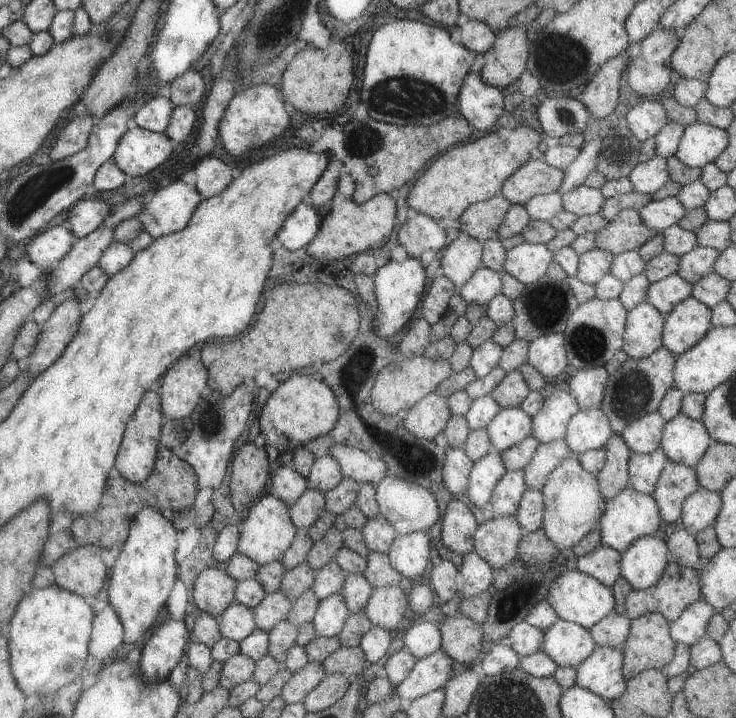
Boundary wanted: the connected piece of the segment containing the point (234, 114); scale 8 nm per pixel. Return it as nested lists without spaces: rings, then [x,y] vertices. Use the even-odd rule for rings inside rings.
[[[258,84],[251,88],[237,91],[218,124],[218,142],[231,156],[237,156],[245,150],[252,150],[284,134],[289,128],[289,116],[283,107],[279,90],[266,84]]]

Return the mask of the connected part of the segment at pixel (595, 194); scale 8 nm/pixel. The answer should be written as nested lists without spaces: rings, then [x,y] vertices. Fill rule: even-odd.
[[[583,183],[561,194],[560,197],[561,208],[578,217],[598,213],[605,202],[600,189],[585,186]]]

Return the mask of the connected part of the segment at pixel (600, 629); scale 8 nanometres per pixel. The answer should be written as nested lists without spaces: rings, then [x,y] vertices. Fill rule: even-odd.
[[[611,613],[588,628],[588,632],[597,646],[620,649],[627,640],[630,624],[627,616]]]

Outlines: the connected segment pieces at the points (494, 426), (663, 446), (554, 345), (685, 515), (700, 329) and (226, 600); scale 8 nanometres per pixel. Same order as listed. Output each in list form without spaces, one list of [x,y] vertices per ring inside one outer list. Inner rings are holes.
[[[503,407],[486,426],[489,442],[495,452],[521,442],[530,435],[531,417],[519,407]]]
[[[680,412],[665,423],[660,436],[659,447],[669,462],[694,467],[711,443],[711,438],[703,424],[701,424],[701,421],[691,420],[691,418],[687,418],[685,414]]]
[[[562,333],[541,335],[528,342],[525,363],[530,364],[543,378],[561,381],[568,362]]]
[[[698,487],[682,502],[680,518],[684,529],[689,534],[697,534],[697,532],[712,524],[719,509],[719,493]]]
[[[691,295],[677,302],[664,315],[661,333],[662,346],[675,356],[683,354],[711,328],[711,309]]]
[[[204,568],[192,582],[192,600],[199,611],[217,618],[234,601],[236,583],[222,569]]]

